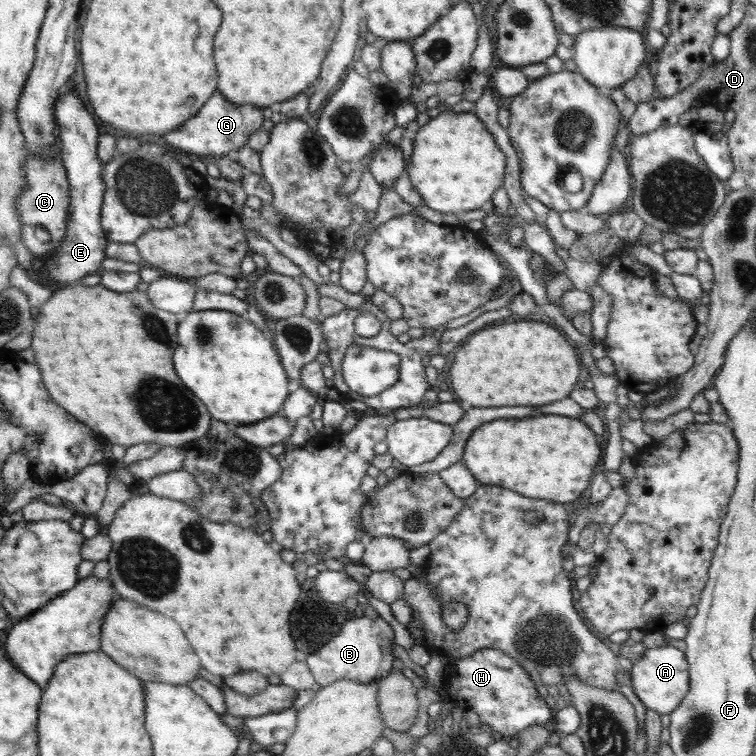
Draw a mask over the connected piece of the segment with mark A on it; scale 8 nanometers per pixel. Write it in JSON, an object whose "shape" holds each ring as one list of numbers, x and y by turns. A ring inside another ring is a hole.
{"shape":[[671,645,646,649,634,662,630,675,626,679,646,708,656,710,661,715,674,712,690,688,689,664,680,649]]}

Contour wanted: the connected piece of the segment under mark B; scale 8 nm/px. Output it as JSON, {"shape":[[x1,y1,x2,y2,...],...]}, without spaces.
{"shape":[[363,616,348,620,340,633,330,639,322,648,309,654,305,662,320,687,328,686,340,678,354,680,358,684,368,684,370,680,380,680,392,670,394,655,392,644,394,643,394,631,384,619,374,619]]}

